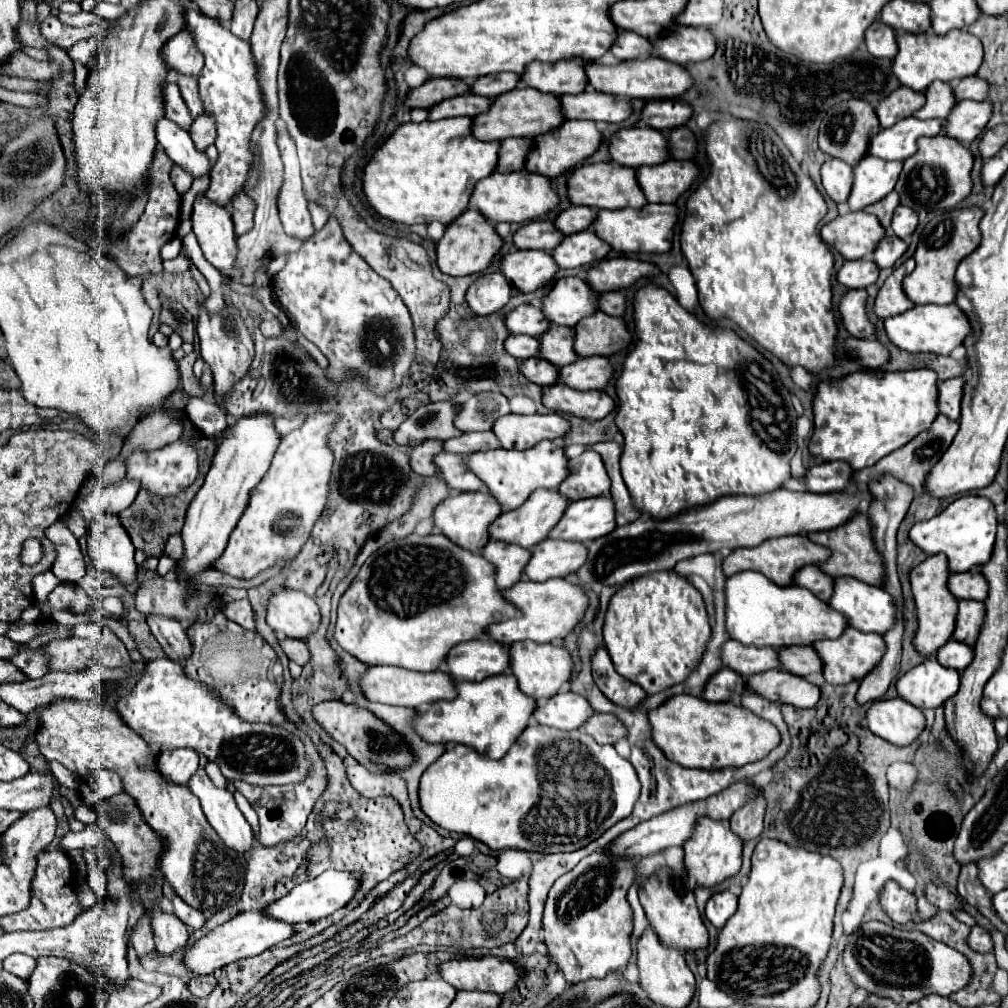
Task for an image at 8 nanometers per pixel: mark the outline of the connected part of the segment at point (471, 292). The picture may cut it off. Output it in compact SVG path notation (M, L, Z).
M502 273L480 275L466 293L474 315L492 315L500 311L512 297L512 287Z

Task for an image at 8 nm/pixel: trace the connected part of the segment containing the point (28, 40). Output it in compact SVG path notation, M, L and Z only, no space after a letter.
M22 1L22 23L18 27L18 35L28 47L48 49L54 45L40 33L40 21L36 19L36 1Z

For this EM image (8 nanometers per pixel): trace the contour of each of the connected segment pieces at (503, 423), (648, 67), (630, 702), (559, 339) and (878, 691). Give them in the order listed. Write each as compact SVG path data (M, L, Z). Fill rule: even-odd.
M558 413L504 415L494 423L496 437L504 449L528 449L544 439L558 439L570 431L570 421Z
M660 57L622 61L618 65L590 63L590 65L586 65L586 75L588 75L588 85L596 91L602 91L608 95L618 95L618 97L628 97L628 99L646 99L646 101L674 99L674 97L686 93L694 85L694 79L682 65L660 59Z
M600 647L600 651L596 651L596 655L592 659L592 669L594 669L594 681L596 681L598 689L612 703L626 707L626 709L636 709L646 699L646 693L640 685L624 681L616 673L614 663L604 647Z
M550 327L542 337L540 337L540 355L556 365L558 369L564 365L570 365L578 359L574 351L574 335L576 331L570 327Z
M898 613L898 623L894 629L890 629L884 635L886 641L886 653L882 657L882 661L878 663L878 667L874 671L868 673L868 677L862 679L860 689L856 693L856 701L860 705L868 703L868 701L876 701L882 699L884 693L888 691L890 683L896 679L898 669L900 669L900 645L902 645L902 633L904 633L904 625L902 625L902 615Z

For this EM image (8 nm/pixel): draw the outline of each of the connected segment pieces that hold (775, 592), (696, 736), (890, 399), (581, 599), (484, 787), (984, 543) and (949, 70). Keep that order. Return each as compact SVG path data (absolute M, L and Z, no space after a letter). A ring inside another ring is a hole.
M742 571L726 581L726 629L732 639L756 647L812 645L822 639L838 639L848 629L848 619L820 601L810 589L780 587L756 571Z
M676 695L650 711L652 735L668 759L696 769L740 767L764 759L780 743L776 725L758 717L750 709L734 703L708 703L692 695Z
M914 369L902 373L858 371L840 381L824 381L814 397L814 435L810 453L824 461L848 461L856 471L876 465L888 453L904 447L918 433L926 431L938 415L938 377L932 369Z
M550 579L542 583L520 581L514 587L502 591L502 595L524 613L522 619L510 619L506 623L490 625L490 629L486 631L494 641L504 645L512 645L516 641L526 641L526 639L536 643L562 641L584 619L584 613L588 609L588 597L584 589L568 579Z
M530 725L530 727L526 727L524 733L520 735L520 739L510 747L510 751L502 759L490 759L488 755L482 755L474 747L468 747L468 745L458 745L456 749L448 749L440 759L436 759L436 763L432 763L428 767L428 771L424 771L422 781L420 781L422 811L436 825L440 825L440 827L444 827L448 831L460 833L460 835L474 837L474 839L486 843L494 851L502 851L502 849L524 849L524 851L540 851L540 853L576 851L580 847L586 847L594 839L598 839L608 827L612 827L620 819L628 817L638 797L640 797L640 781L638 781L638 775L636 775L632 763L626 761L624 757L620 757L612 745L598 745L584 731L556 731L554 727L544 727L544 725Z
M966 495L950 503L940 515L932 517L930 521L916 523L910 529L910 539L928 555L944 553L948 557L950 571L962 573L990 561L996 529L998 529L998 517L992 501L978 495Z
M952 29L948 35L936 35L932 31L914 35L914 33L900 33L898 35L898 55L894 59L894 73L904 87L914 91L926 91L926 87L940 79L952 81L976 75L982 65L982 43L966 29Z

